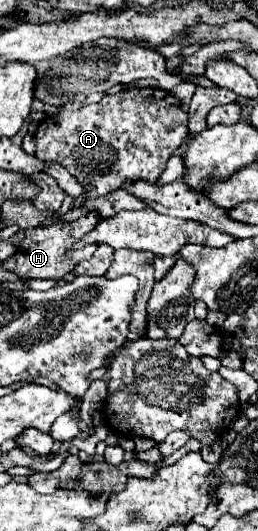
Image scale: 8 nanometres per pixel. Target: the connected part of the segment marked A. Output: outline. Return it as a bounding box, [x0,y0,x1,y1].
[35,89,189,207]

